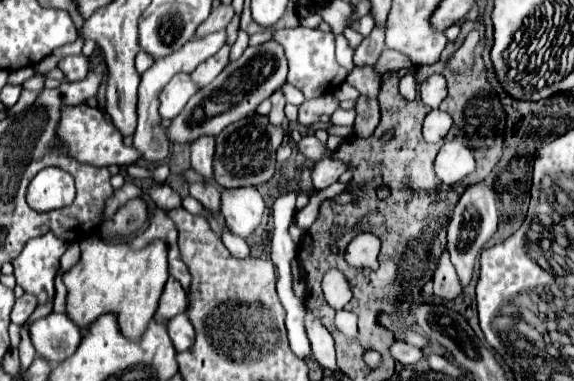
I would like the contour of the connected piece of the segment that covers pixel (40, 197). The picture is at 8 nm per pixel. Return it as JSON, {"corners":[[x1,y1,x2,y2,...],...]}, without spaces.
{"corners":[[50,167,40,171,28,185,26,201,37,212,47,212,72,204,76,194,72,175]]}

